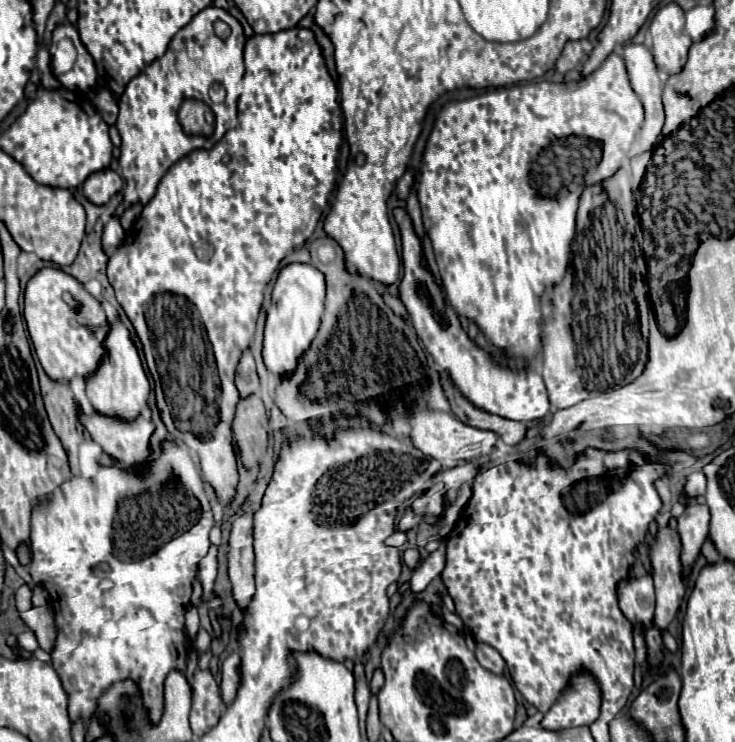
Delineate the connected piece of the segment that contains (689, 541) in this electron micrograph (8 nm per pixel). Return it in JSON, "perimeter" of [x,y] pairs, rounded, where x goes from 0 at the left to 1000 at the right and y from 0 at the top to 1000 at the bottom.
{"perimeter":[[[937,678],[921,699],[921,721],[927,726],[929,778],[937,778],[954,745],[954,735],[965,721],[965,683],[956,678]]]}

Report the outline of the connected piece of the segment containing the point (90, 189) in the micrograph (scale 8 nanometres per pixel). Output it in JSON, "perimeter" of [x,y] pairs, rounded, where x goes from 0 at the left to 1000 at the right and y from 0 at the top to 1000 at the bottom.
{"perimeter":[[[140,228],[132,230],[127,236],[121,236],[121,241],[116,241],[113,247],[113,263],[132,276],[143,276],[156,260],[162,260],[167,252],[167,241],[151,230],[151,228]]]}

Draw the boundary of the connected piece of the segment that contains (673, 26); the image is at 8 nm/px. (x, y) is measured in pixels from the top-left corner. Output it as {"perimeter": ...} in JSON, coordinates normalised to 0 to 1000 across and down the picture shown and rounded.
{"perimeter":[[[907,4],[891,18],[883,39],[888,47],[891,85],[907,101],[924,98],[935,82],[935,69],[943,58],[937,47],[929,44],[932,39],[929,12],[921,4]]]}

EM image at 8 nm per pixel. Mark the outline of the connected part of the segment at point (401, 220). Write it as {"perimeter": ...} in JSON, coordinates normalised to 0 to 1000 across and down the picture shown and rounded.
{"perimeter":[[[548,279],[535,282],[537,298],[546,311],[546,325],[548,325],[548,373],[543,379],[543,403],[548,406],[556,433],[562,435],[567,454],[573,457],[578,473],[589,481],[589,487],[603,495],[622,524],[652,551],[698,565],[698,567],[725,567],[725,565],[739,565],[744,559],[747,535],[741,527],[741,516],[733,503],[725,497],[714,495],[706,500],[698,500],[693,495],[684,495],[679,489],[668,487],[668,476],[654,470],[627,441],[624,425],[616,419],[616,414],[608,408],[603,400],[603,389],[595,384],[589,368],[573,354],[573,322],[562,311],[562,301]]]}

